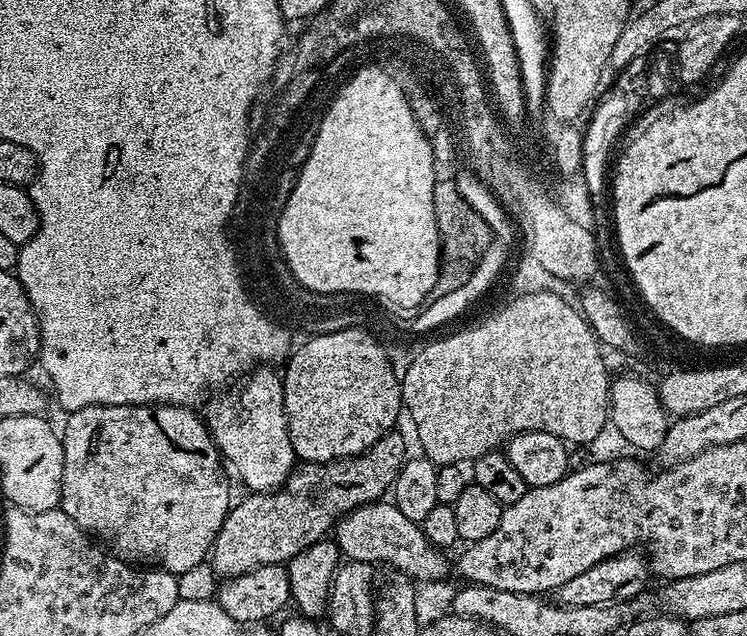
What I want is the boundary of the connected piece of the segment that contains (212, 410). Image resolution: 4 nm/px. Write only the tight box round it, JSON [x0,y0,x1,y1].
[204,366,297,492]

